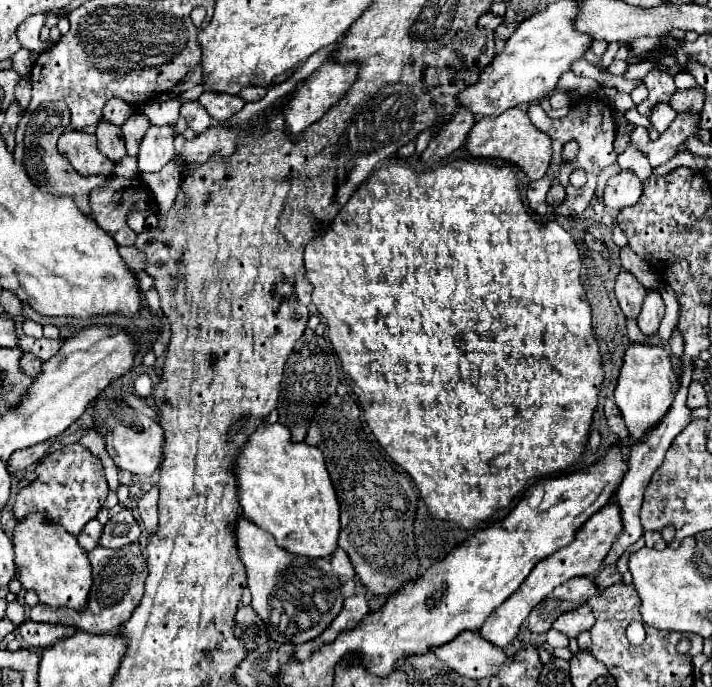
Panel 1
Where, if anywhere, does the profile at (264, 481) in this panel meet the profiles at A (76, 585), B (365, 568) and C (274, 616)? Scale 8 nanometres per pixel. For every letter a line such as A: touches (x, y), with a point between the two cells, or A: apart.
A: apart
B: touches (331, 483)
C: touches (278, 543)

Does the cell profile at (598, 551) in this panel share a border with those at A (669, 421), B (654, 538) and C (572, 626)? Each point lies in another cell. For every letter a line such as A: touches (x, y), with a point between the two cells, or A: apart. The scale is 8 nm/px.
A: touches (620, 531)
B: apart
C: apart

